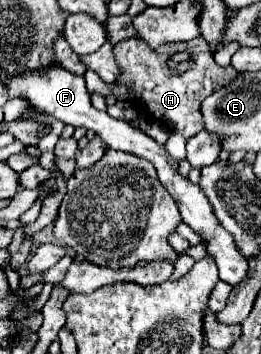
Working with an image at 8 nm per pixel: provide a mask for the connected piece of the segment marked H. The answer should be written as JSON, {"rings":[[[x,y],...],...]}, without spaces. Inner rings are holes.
{"rings":[[[202,36],[190,42],[162,44],[156,50],[152,50],[142,38],[130,38],[114,46],[114,56],[120,68],[116,82],[124,84],[130,90],[132,100],[144,106],[152,118],[164,122],[172,132],[184,138],[202,130],[200,102],[236,78],[232,66],[222,68],[214,62],[214,54]]]}

